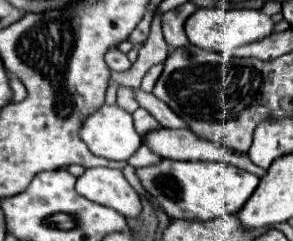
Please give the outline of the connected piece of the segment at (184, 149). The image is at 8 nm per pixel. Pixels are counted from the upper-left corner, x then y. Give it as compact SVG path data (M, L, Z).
M160 128L156 132L150 132L142 138L146 146L150 146L152 152L156 152L162 158L168 160L206 160L206 162L226 162L240 170L252 172L256 176L264 176L266 170L260 170L254 162L248 160L246 154L236 154L216 142L200 140L196 134L192 134L188 128L182 130L170 130Z

